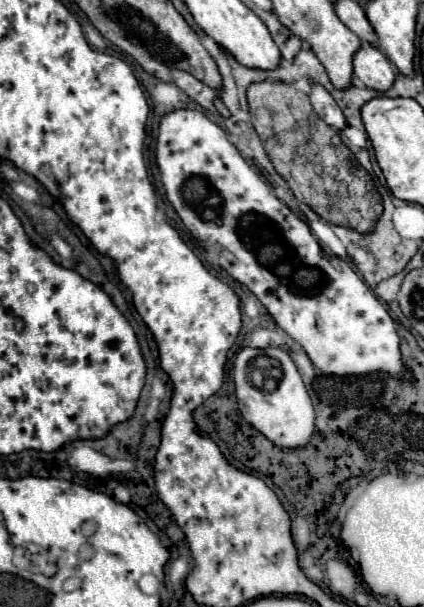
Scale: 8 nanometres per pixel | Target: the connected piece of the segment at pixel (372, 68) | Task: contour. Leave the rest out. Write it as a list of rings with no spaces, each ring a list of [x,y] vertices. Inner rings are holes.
[[[361,43],[361,47],[355,51],[353,71],[365,87],[377,91],[387,91],[397,75],[393,63],[371,43]]]

